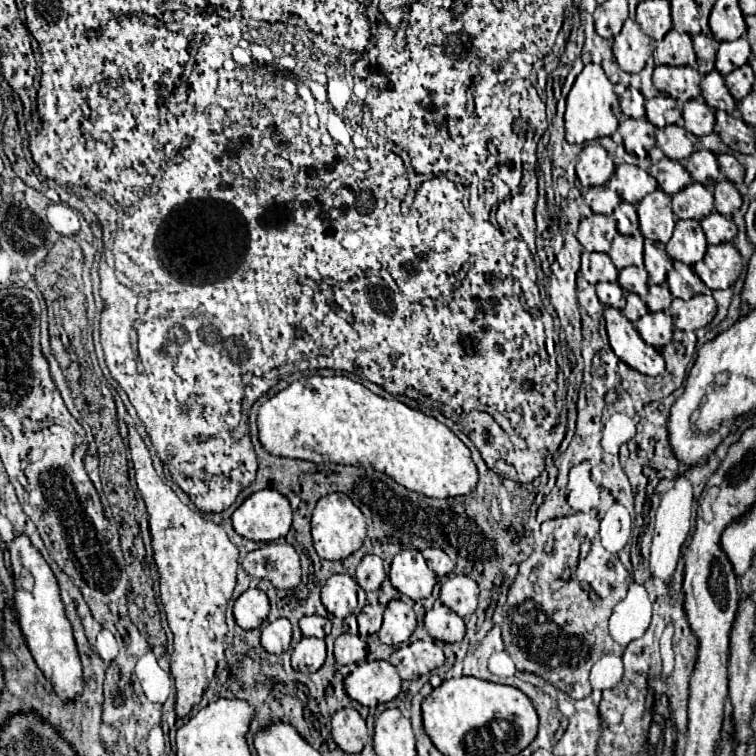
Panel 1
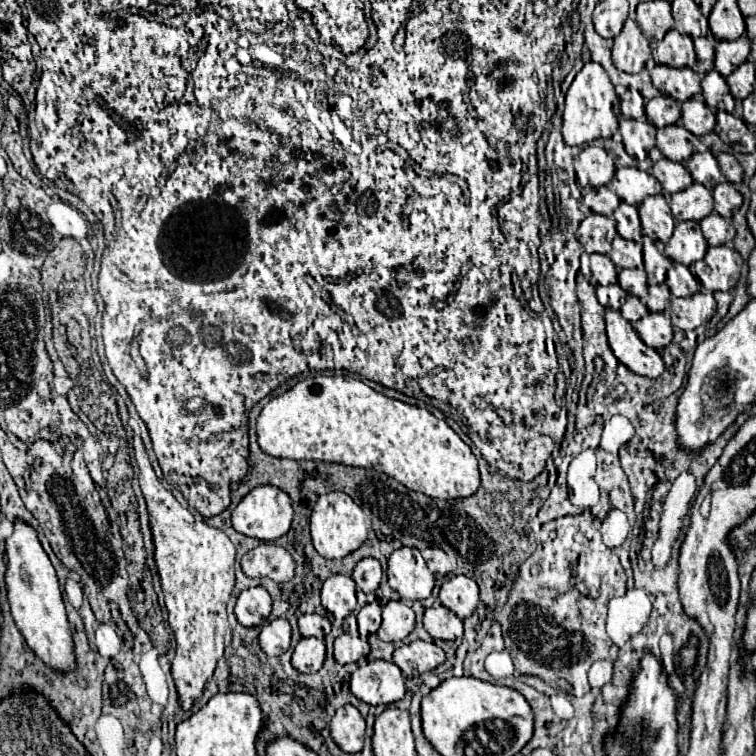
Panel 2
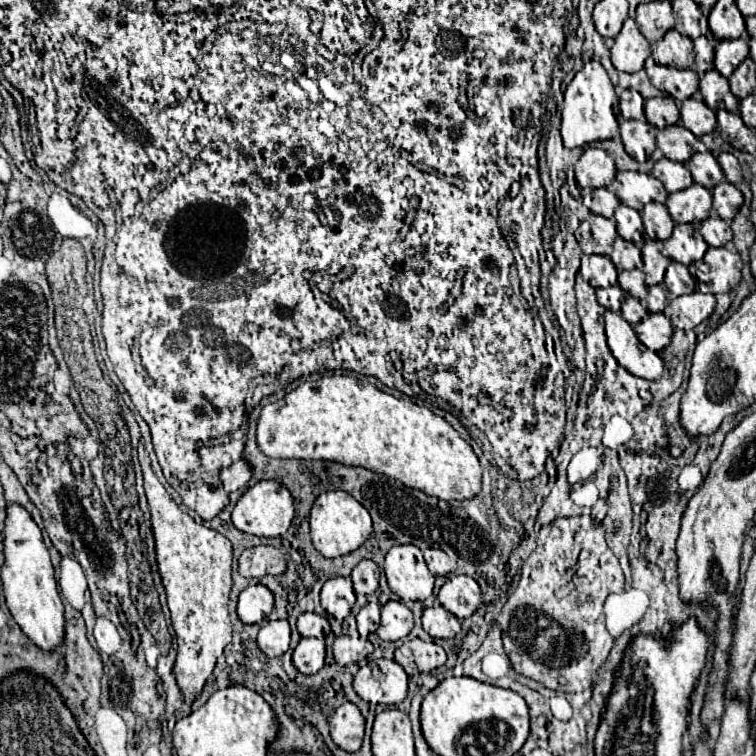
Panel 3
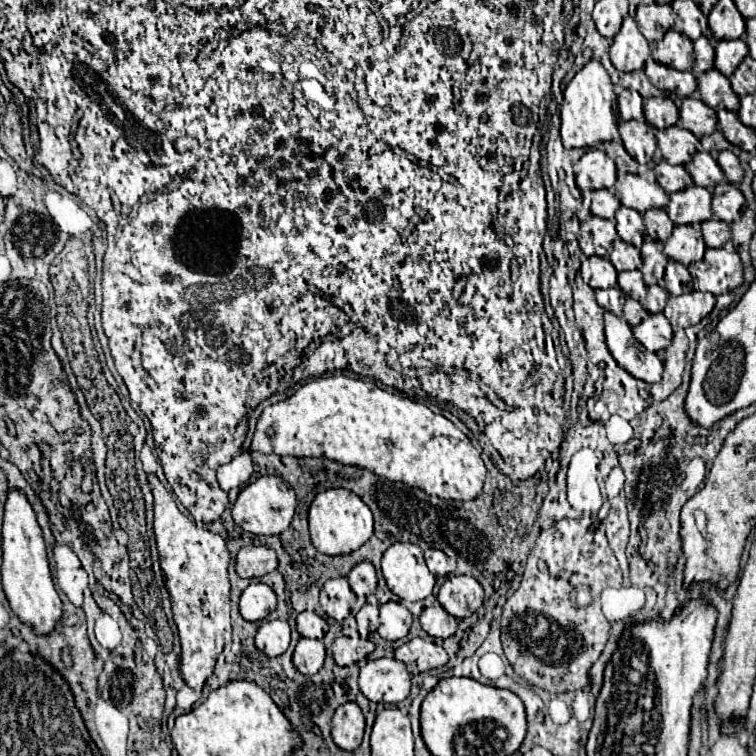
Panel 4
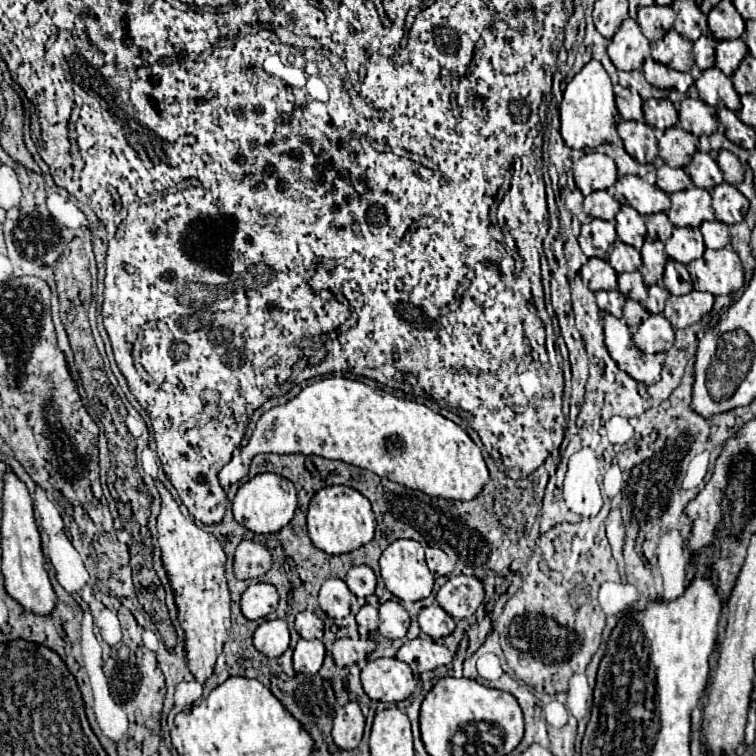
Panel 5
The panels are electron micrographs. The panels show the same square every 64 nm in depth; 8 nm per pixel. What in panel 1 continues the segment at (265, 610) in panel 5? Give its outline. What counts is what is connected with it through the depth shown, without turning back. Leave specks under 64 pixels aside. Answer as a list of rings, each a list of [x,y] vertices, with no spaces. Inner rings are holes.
[[[260,588],[246,590],[234,604],[234,618],[238,626],[242,626],[244,630],[262,626],[262,622],[268,618],[268,612],[270,612],[268,596]]]

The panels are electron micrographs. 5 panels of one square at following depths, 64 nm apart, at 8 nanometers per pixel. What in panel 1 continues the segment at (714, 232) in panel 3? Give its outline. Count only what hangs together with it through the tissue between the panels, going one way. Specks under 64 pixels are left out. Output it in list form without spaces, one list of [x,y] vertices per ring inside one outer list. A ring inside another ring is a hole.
[[[716,210],[712,214],[708,214],[702,222],[700,222],[708,244],[722,244],[722,242],[732,242],[736,236],[736,224],[730,218],[724,218],[722,214],[718,214]]]

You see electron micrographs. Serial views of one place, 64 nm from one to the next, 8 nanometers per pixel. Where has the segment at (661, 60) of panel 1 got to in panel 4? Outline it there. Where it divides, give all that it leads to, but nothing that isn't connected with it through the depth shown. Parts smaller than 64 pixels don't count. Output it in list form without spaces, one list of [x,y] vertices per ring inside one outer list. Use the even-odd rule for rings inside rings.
[[[668,30],[660,42],[652,46],[652,58],[676,70],[692,70],[694,66],[693,42],[676,30]]]

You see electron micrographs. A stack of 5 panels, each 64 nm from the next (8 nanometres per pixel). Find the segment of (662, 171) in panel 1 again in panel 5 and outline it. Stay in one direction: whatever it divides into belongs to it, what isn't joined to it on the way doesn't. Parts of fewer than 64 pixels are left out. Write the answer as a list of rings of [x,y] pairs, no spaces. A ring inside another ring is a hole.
[[[660,166],[658,168],[658,180],[656,186],[664,190],[666,194],[674,194],[680,190],[688,190],[694,186],[692,178],[682,170],[682,168],[672,168],[672,166]]]

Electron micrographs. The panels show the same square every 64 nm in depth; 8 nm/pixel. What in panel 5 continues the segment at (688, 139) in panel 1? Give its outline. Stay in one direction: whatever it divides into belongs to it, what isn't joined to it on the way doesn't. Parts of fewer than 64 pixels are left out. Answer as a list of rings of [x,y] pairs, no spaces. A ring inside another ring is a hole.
[[[672,126],[664,130],[664,134],[658,138],[660,146],[660,158],[672,166],[672,168],[684,168],[692,160],[696,152],[696,138],[682,130],[680,126]]]

